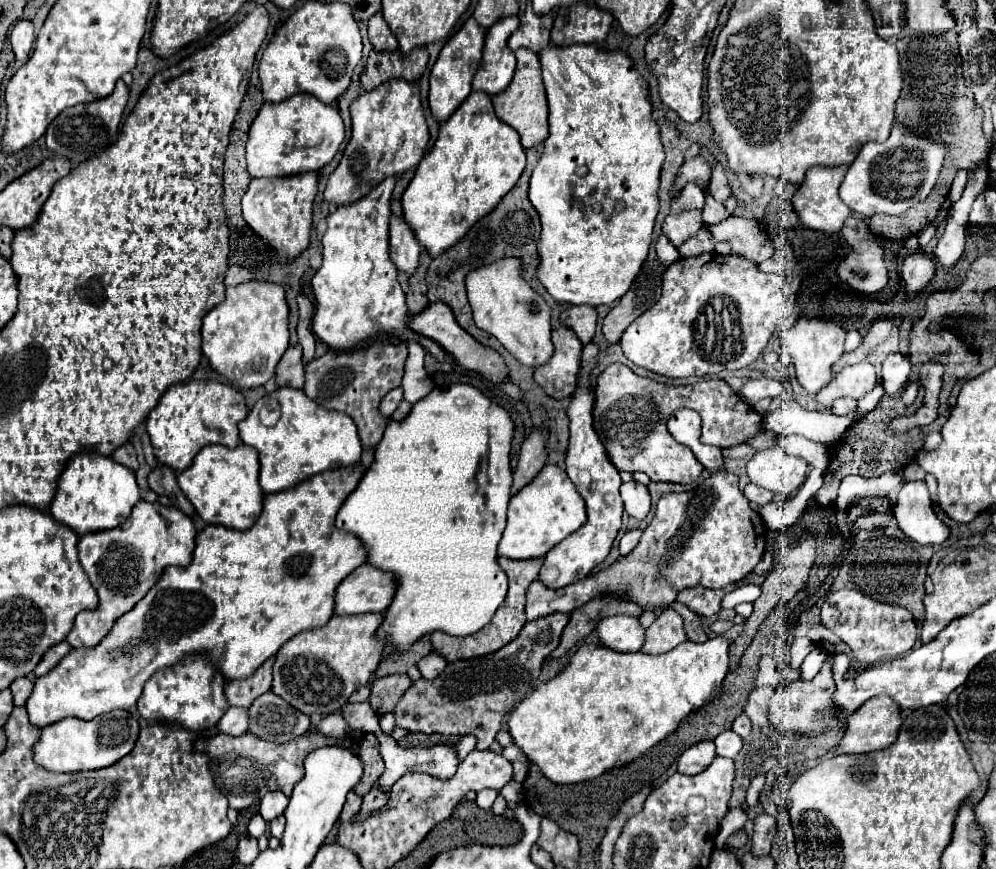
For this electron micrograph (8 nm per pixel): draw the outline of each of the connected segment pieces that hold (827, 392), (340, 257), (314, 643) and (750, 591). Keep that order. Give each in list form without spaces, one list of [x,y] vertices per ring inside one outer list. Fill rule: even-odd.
[[[867,360],[847,366],[841,372],[833,376],[833,380],[817,394],[817,400],[825,406],[831,408],[833,400],[849,396],[853,400],[859,400],[863,394],[871,392],[877,382],[877,372],[875,366]]]
[[[385,178],[367,196],[359,198],[355,204],[337,208],[327,216],[327,230],[321,238],[323,244],[323,266],[313,278],[313,290],[317,298],[317,312],[313,316],[313,332],[331,348],[353,348],[355,344],[377,336],[381,332],[391,332],[395,328],[405,328],[405,292],[397,282],[397,268],[389,258],[389,200],[395,186],[395,178]]]
[[[383,614],[333,616],[329,624],[293,636],[275,656],[271,690],[307,716],[335,712],[357,688],[369,684],[377,670],[385,650],[385,642],[377,638],[381,624]]]
[[[743,584],[743,586],[739,586],[739,588],[735,588],[733,592],[729,592],[723,600],[721,600],[721,606],[725,608],[725,610],[729,610],[729,608],[735,608],[737,604],[741,604],[741,602],[755,602],[757,598],[759,598],[759,594],[761,594],[761,590],[759,590],[759,586],[755,586],[755,584]]]

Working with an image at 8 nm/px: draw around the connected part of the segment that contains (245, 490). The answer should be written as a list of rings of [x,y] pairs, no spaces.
[[[245,444],[237,448],[207,446],[195,456],[191,468],[177,474],[179,486],[197,514],[207,524],[223,524],[235,530],[247,530],[255,524],[263,506],[263,490],[259,486],[259,458],[257,450]]]

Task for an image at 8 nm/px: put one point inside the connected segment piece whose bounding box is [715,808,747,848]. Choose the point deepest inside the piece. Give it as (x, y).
(734, 820)

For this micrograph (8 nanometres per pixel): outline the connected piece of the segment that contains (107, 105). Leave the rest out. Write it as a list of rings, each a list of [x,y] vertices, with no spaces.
[[[117,80],[111,96],[63,110],[47,128],[47,134],[45,134],[47,148],[53,150],[57,156],[69,160],[71,164],[81,164],[93,156],[99,156],[111,144],[115,144],[127,100],[129,100],[129,88],[125,86],[123,80]]]

